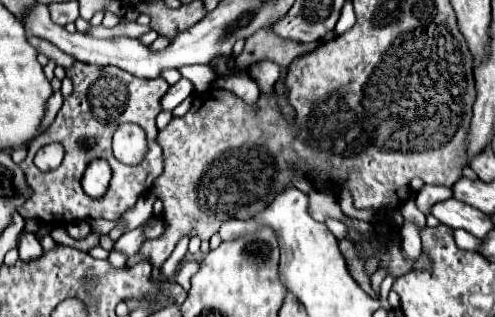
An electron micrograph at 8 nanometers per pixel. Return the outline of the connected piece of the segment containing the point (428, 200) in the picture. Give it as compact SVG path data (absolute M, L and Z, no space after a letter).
M424 184L424 188L416 194L416 206L420 212L424 212L426 216L430 214L430 208L436 204L436 202L444 202L452 198L452 188L446 188L446 186L428 186Z

